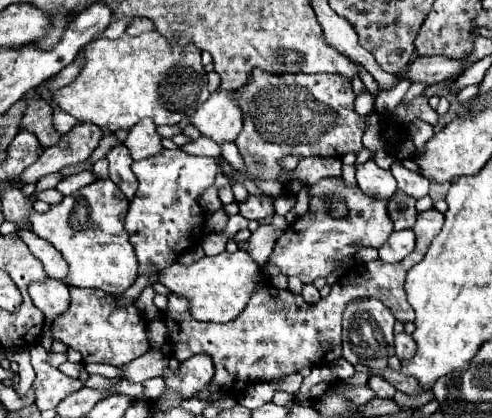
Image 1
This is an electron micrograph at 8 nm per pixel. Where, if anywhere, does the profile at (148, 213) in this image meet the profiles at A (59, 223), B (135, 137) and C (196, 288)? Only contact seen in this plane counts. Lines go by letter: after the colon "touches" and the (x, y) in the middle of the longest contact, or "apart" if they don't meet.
A: touches (136, 258)
B: touches (149, 157)
C: touches (168, 265)

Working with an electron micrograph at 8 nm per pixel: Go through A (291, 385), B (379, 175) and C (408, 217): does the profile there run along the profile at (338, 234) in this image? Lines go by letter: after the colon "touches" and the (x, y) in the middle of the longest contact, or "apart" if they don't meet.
A: apart
B: touches (370, 195)
C: touches (389, 215)

